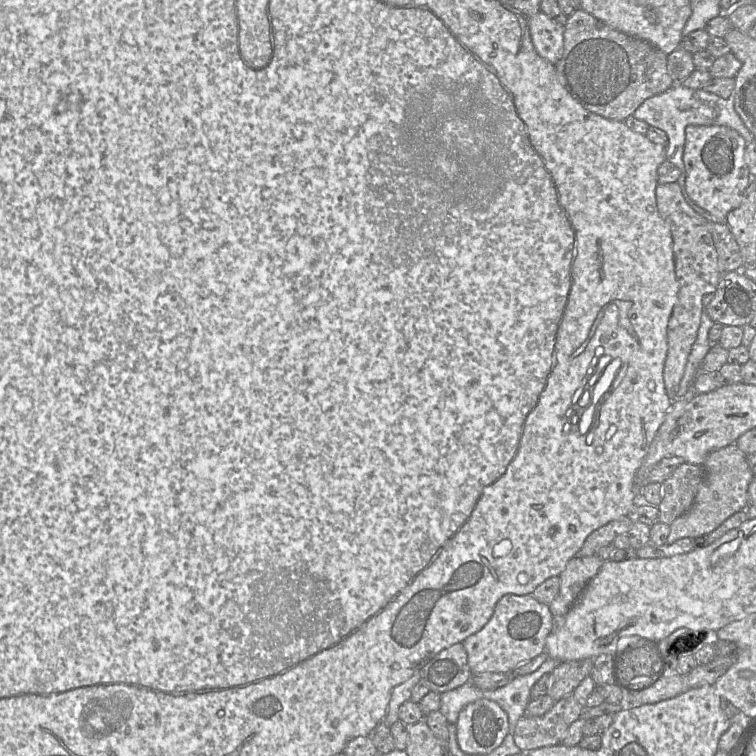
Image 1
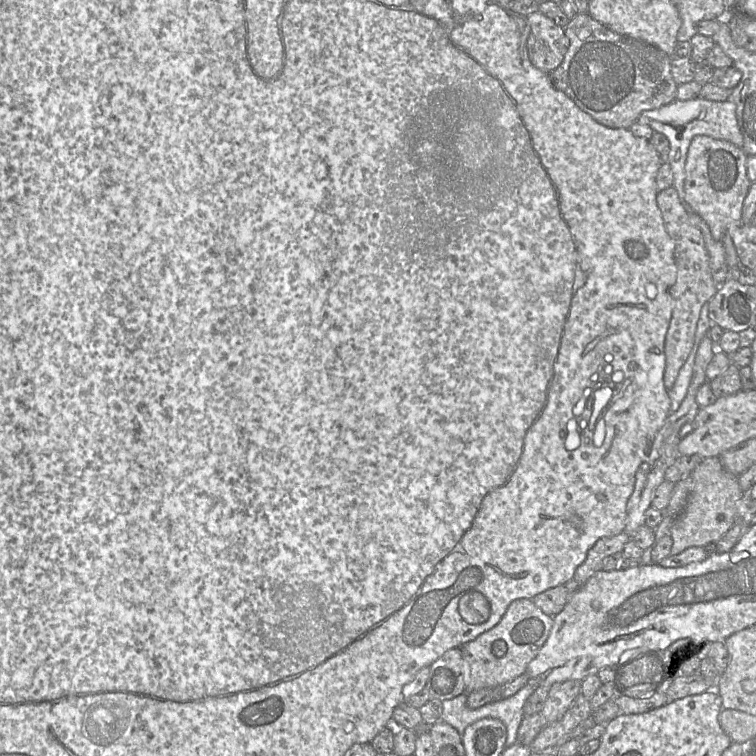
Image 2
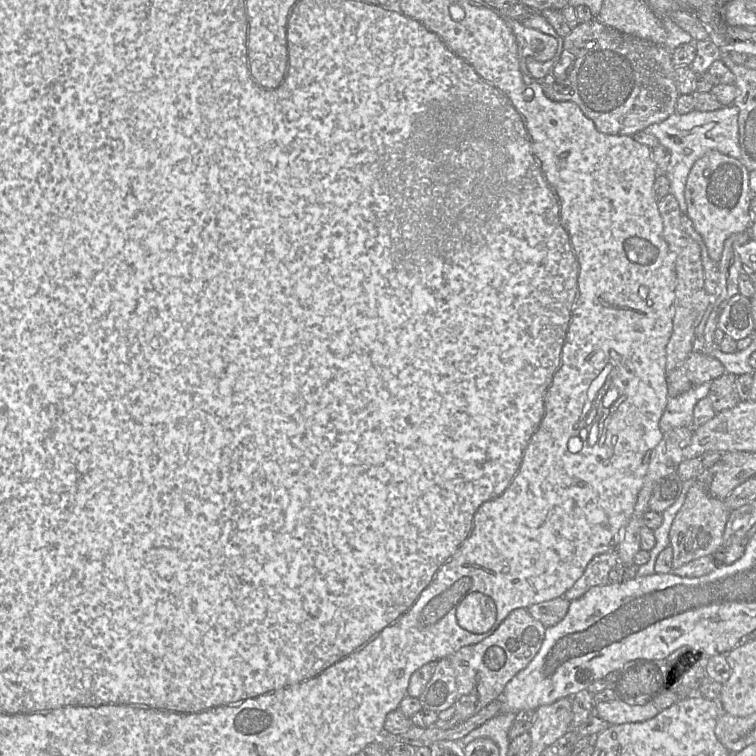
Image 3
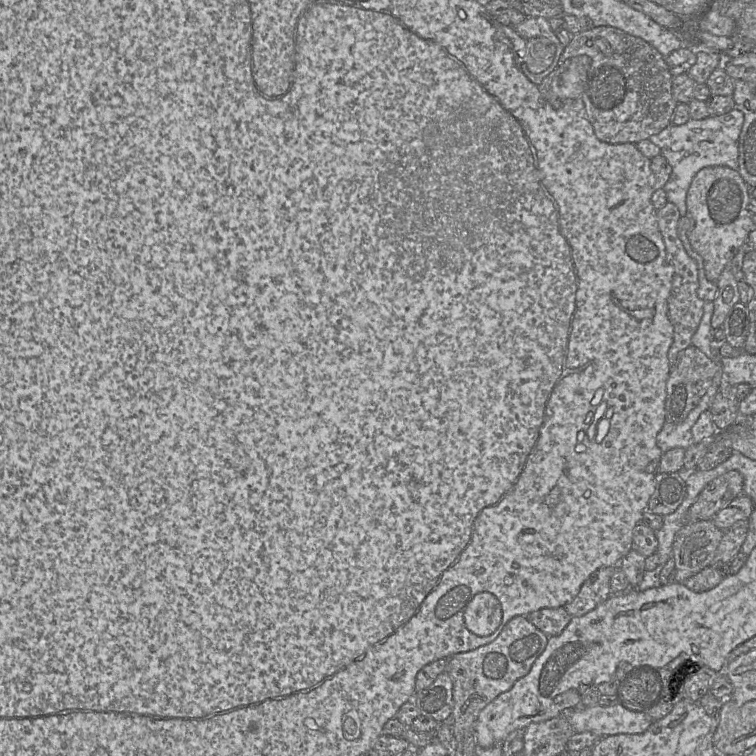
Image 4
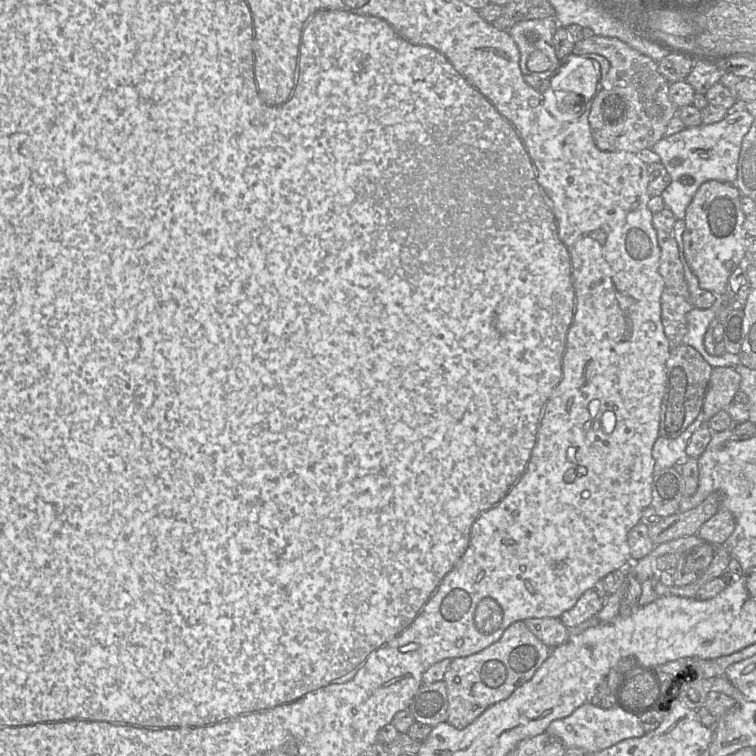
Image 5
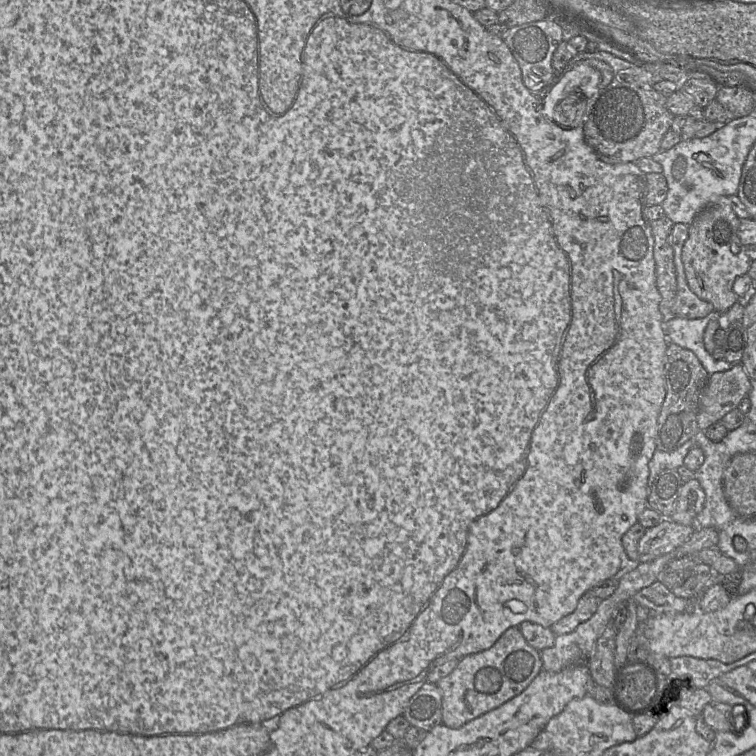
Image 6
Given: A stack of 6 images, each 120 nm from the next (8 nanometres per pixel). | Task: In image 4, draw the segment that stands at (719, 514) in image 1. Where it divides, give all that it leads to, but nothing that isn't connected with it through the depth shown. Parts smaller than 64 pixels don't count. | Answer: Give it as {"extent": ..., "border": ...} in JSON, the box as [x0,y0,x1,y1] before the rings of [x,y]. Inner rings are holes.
{"extent":[671,520,723,584],"border":[[[712,520],[684,524],[675,536],[671,552],[676,570],[675,582],[683,584],[686,579],[710,566],[722,536],[723,531]]]}

